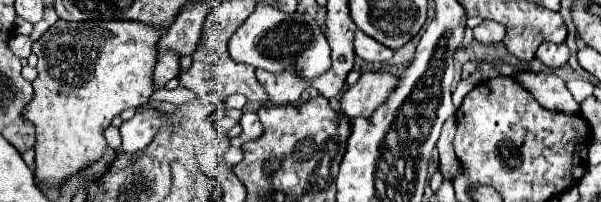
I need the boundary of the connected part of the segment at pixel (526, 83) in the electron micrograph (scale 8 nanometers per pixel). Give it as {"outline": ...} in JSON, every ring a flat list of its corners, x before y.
{"outline":[[519,71,513,77,545,109,563,111,563,113,579,113,577,103,573,95,569,93,569,89,565,87,565,81,561,77,553,73,533,73,533,71]]}

